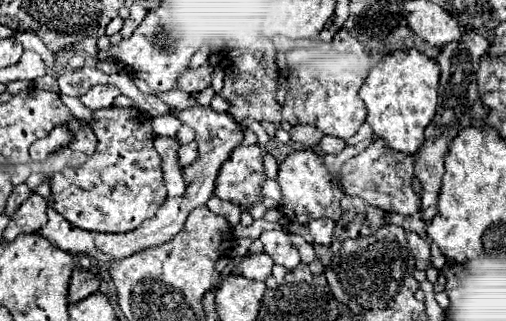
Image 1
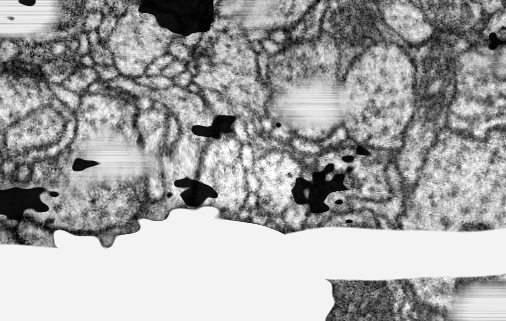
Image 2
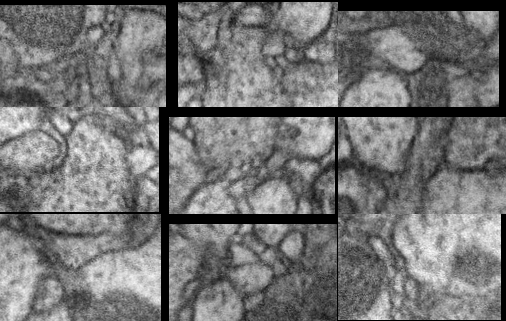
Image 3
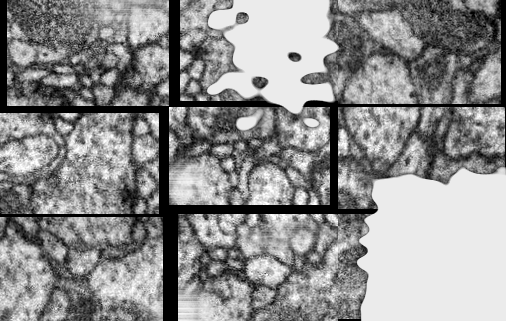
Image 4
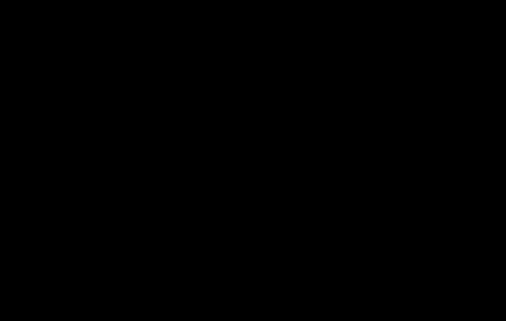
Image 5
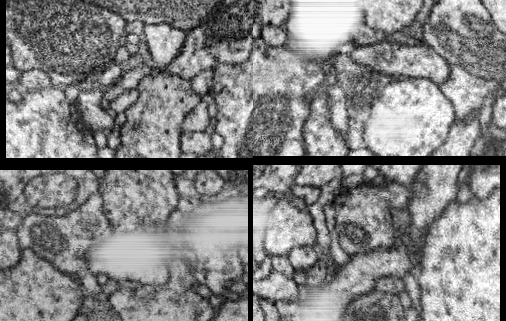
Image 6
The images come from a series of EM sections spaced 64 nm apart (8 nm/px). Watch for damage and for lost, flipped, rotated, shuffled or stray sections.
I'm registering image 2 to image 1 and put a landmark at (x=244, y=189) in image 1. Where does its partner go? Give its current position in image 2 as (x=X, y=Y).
(x=226, y=189)

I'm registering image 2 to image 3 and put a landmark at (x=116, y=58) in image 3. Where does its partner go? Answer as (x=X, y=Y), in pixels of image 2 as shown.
(x=116, y=41)

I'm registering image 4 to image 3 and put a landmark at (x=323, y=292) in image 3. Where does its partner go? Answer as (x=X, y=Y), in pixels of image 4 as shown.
(x=337, y=291)

